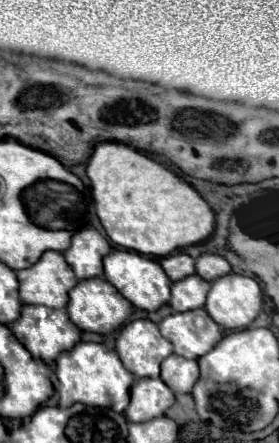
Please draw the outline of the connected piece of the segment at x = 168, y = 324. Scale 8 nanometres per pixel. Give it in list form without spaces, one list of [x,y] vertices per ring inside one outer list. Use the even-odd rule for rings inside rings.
[[[194,309],[168,315],[158,323],[160,333],[174,345],[174,353],[186,359],[198,359],[220,339],[222,329],[208,317],[206,309]]]

